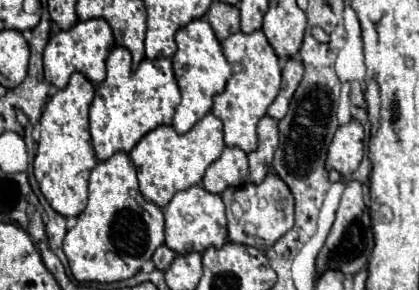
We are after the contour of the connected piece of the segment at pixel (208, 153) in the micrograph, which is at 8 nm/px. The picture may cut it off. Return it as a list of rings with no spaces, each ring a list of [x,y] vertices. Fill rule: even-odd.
[[[212,113],[198,121],[186,135],[178,135],[172,127],[158,127],[150,131],[130,153],[130,159],[138,169],[140,193],[146,201],[158,207],[166,207],[174,193],[190,189],[202,181],[206,169],[222,155],[222,149],[222,121]]]

